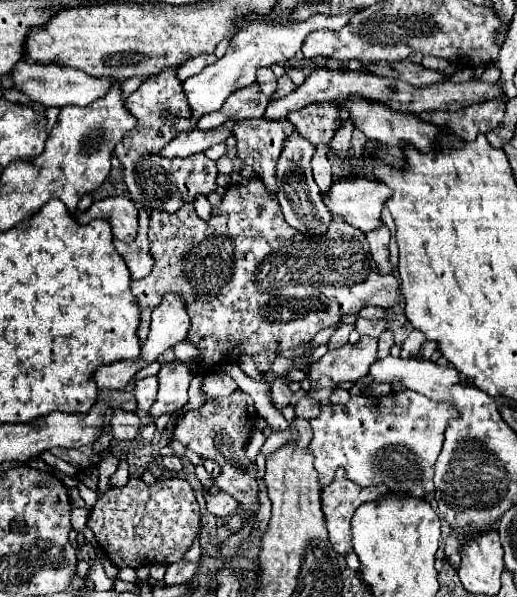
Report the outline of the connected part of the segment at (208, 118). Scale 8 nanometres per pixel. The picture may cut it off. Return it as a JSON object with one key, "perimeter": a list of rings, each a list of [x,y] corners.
{"perimeter":[[[258,84],[236,90],[224,104],[222,110],[206,114],[200,118],[198,128],[216,128],[228,120],[238,122],[244,118],[262,118],[268,106],[268,96],[262,94]]]}

